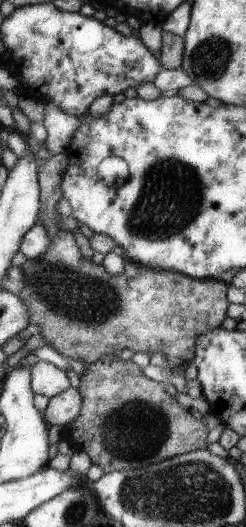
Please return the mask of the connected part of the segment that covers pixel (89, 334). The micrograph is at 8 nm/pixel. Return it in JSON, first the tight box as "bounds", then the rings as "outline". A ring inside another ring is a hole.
{"bounds":[18,153,229,366],"outline":[[[66,153],[48,156],[44,162],[40,162],[41,212],[39,216],[42,213],[45,214],[43,219],[47,224],[52,244],[40,258],[33,261],[27,260],[21,266],[25,285],[18,296],[28,306],[30,323],[42,328],[40,334],[47,344],[62,356],[80,360],[84,364],[96,362],[106,355],[114,355],[118,350],[130,348],[135,353],[142,351],[150,355],[164,352],[168,360],[167,366],[184,366],[184,362],[190,362],[192,356],[196,356],[196,338],[218,328],[226,318],[226,308],[229,308],[228,298],[226,298],[228,286],[220,280],[193,279],[176,271],[152,269],[146,265],[138,265],[138,273],[133,279],[126,278],[124,274],[112,276],[103,266],[94,264],[90,258],[84,258],[72,232],[60,232],[54,218],[58,214],[56,204],[64,197],[61,182],[68,166],[69,156]]]}

